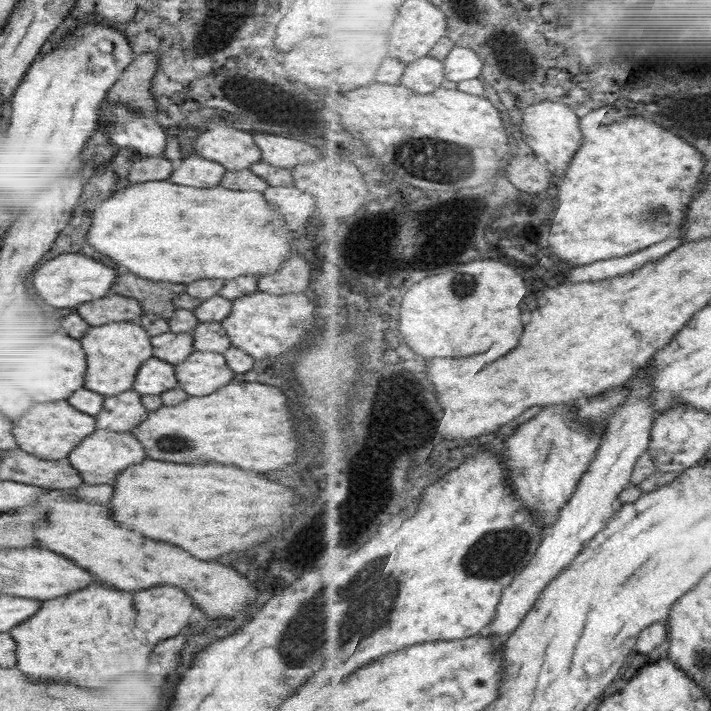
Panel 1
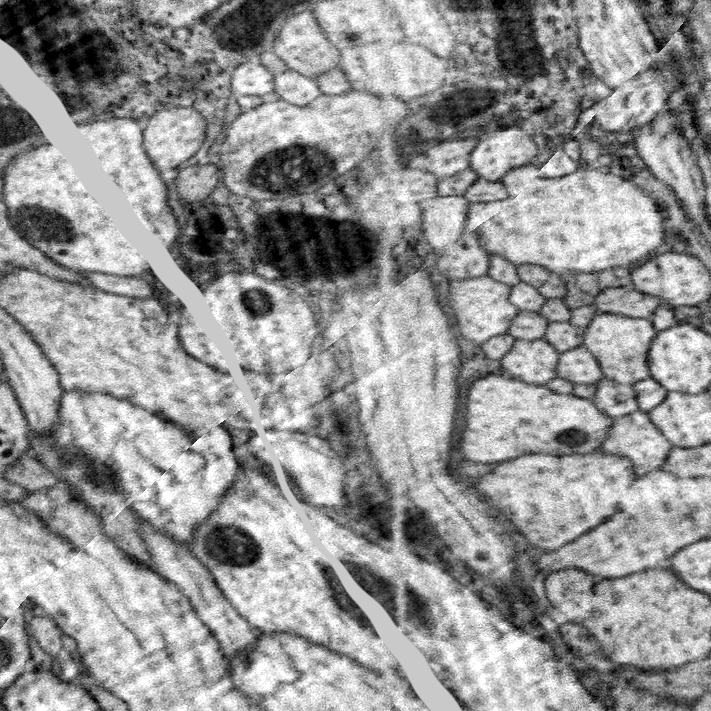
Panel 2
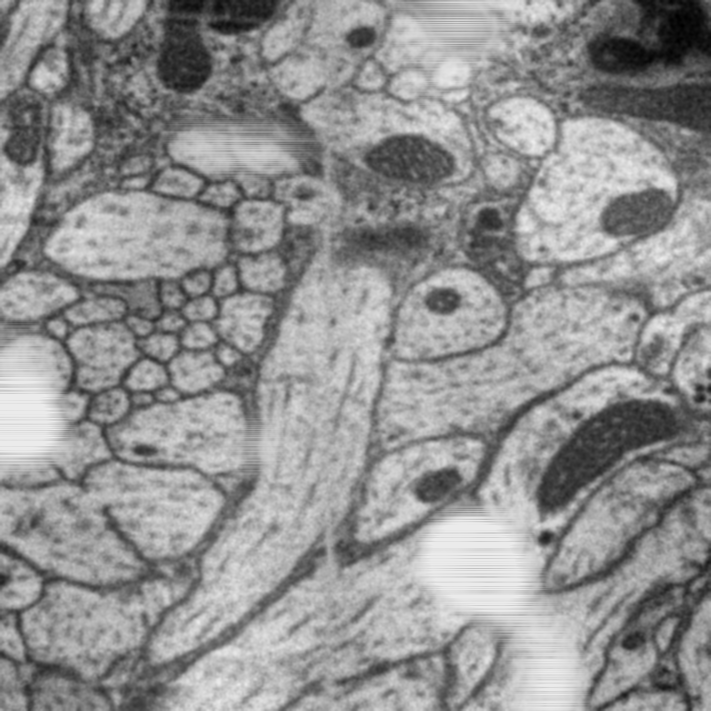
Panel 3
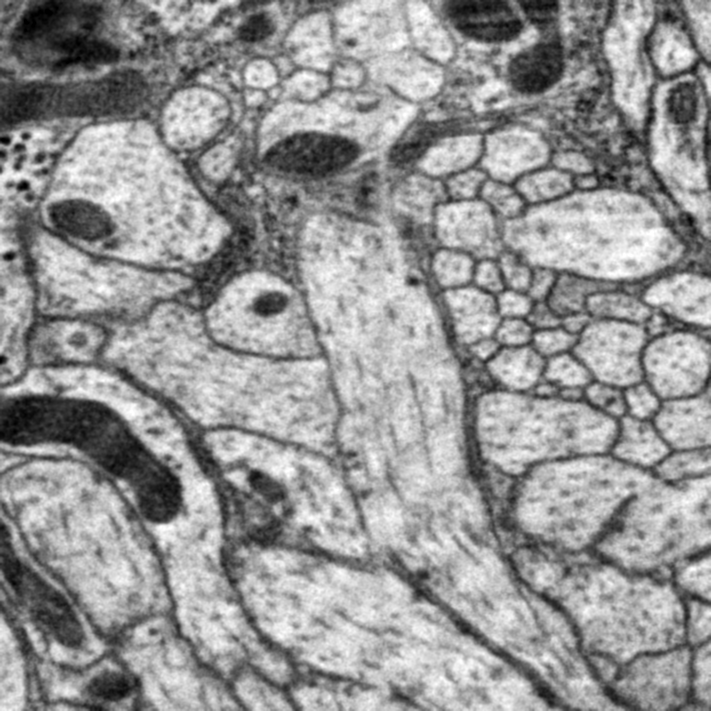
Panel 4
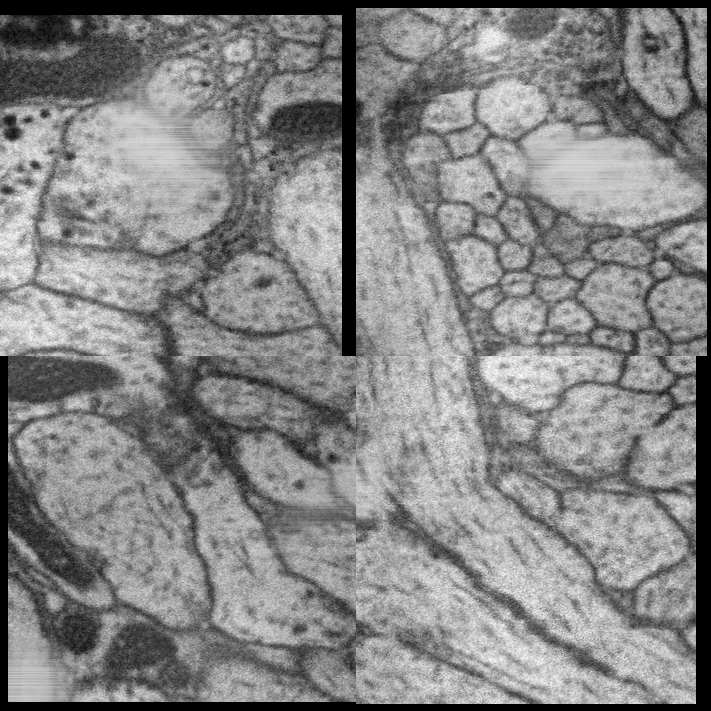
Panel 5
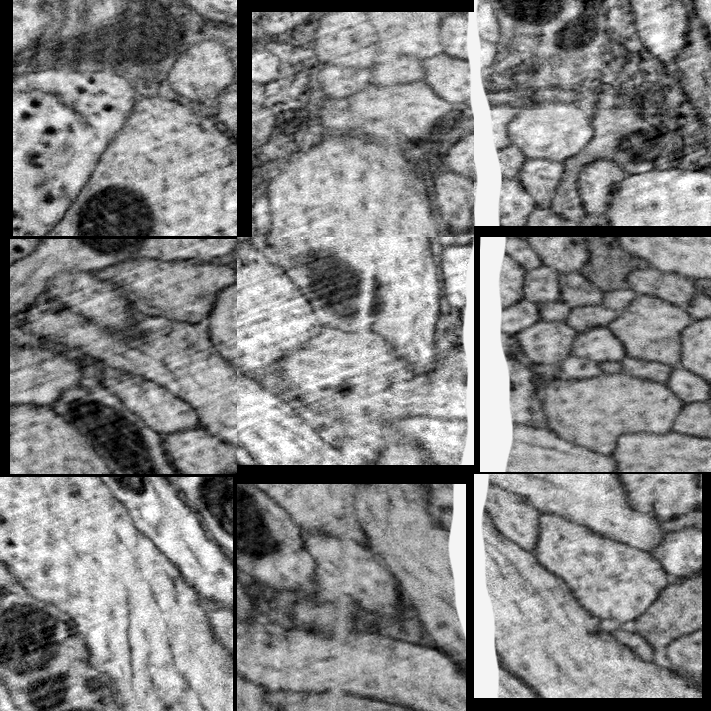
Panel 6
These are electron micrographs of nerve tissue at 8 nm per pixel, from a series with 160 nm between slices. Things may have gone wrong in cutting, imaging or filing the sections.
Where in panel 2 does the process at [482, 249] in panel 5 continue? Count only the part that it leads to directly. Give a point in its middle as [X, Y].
[483, 308]

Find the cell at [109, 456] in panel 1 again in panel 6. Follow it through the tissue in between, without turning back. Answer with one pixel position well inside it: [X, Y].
[701, 420]

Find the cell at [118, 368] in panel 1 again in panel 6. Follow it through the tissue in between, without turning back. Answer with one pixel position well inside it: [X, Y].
[653, 328]

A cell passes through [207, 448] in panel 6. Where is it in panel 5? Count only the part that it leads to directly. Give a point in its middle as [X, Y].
[273, 466]

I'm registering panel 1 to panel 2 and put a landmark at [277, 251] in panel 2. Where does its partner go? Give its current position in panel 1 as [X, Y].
[435, 237]

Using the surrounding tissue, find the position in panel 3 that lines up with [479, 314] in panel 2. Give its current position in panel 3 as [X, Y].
[252, 332]

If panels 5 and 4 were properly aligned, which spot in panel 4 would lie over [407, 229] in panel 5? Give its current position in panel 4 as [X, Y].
[409, 270]

